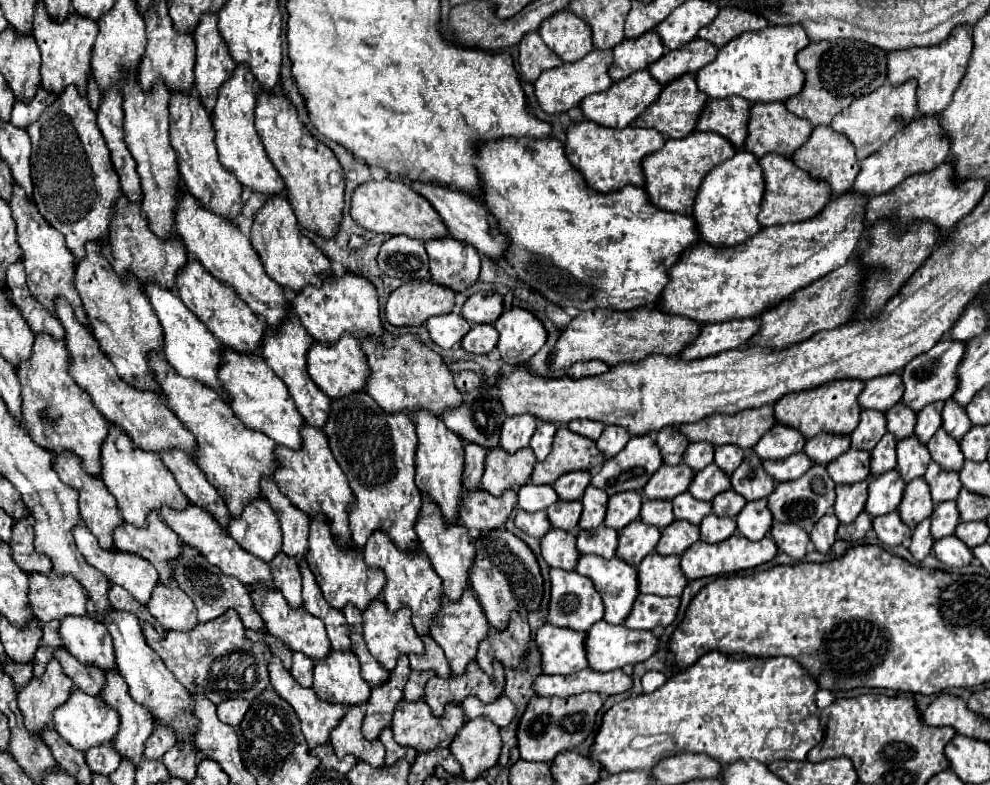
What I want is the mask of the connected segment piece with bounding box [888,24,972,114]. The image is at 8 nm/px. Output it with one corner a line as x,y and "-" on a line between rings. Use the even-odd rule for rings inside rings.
962,24
956,26
942,44
888,52
888,82
896,86
898,82
902,84
904,80
914,78
918,82
916,96
918,96
920,114
942,114
942,110
952,102
952,96
960,86
960,80
964,78
970,54
972,54
972,34
970,28

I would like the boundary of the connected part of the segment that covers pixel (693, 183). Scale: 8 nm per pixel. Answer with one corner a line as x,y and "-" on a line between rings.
692,132
686,138
668,140
664,148
646,156
642,162
644,176
646,176
646,192
658,208
678,212
684,216
692,216
694,198
706,174
714,166
730,160
734,154
736,154
736,148
726,138
714,132

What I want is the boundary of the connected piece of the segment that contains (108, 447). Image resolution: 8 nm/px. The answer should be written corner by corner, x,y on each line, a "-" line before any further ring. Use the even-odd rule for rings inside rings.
110,424
108,436
102,442
100,464
102,464
100,478
104,480
110,494
116,498
118,508
126,522
130,522
134,526
144,526
146,514
154,508
158,510
162,504
168,504
172,508
186,508
188,500
180,492
172,472
162,464
160,456
150,450
142,450
142,448
134,446
132,438
128,438
128,434
124,434
120,430
120,426
116,426
116,424

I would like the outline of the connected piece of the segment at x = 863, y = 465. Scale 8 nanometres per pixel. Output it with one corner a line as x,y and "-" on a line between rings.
848,450
828,466
828,474
836,484
854,484
870,476
870,454
862,450

